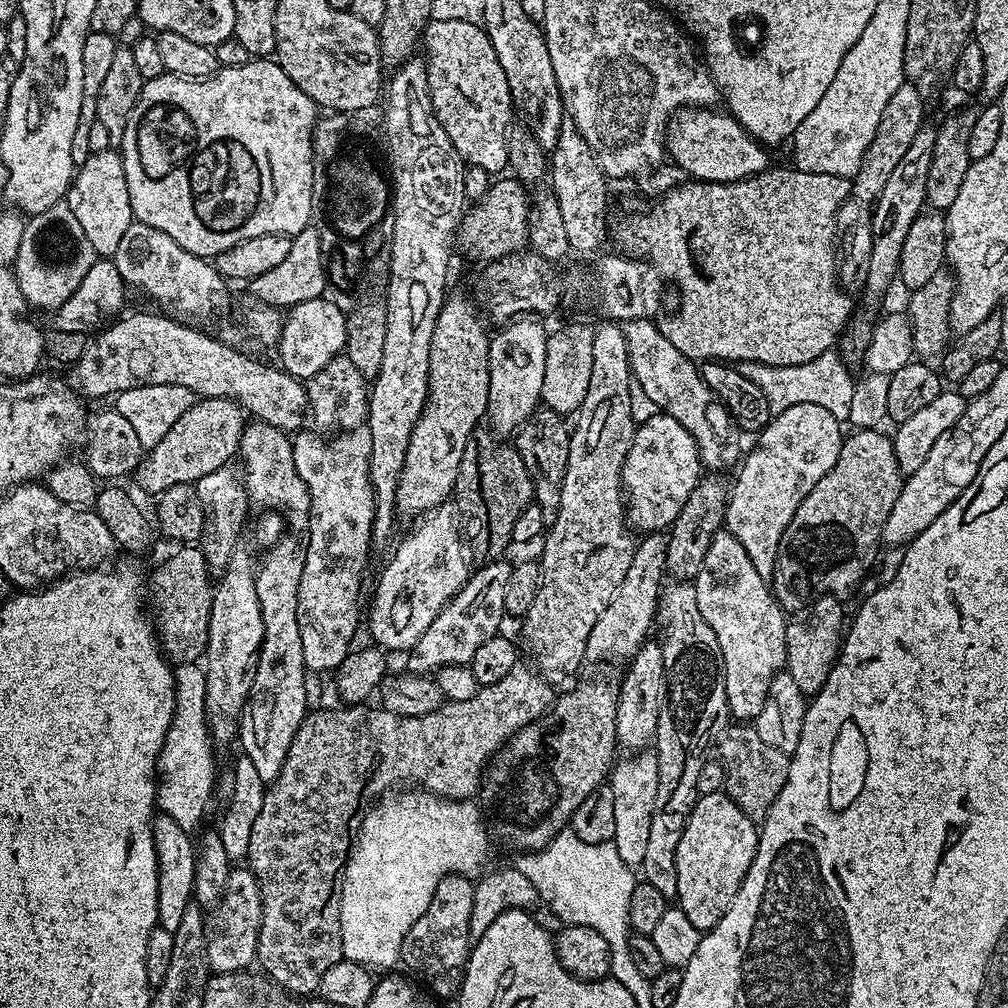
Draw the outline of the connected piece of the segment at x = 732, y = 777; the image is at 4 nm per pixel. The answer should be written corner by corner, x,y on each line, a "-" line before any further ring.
744,722
729,727
724,735
719,737
718,744
718,759
724,766
723,791
727,792
728,797
753,820
763,821
774,798
778,798
782,786
788,781
789,753
774,750
774,746
762,742
755,727

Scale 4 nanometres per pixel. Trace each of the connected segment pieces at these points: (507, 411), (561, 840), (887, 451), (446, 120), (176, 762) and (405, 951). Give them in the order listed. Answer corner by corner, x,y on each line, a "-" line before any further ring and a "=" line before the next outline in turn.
513,319
505,323
501,327
505,328
497,336
495,333
488,342
490,394
486,420
491,431
501,438
511,437
531,418
541,403
542,378
546,378
548,336
543,326
532,320
535,319
=
561,834
539,849
531,860
528,856
520,856
514,861
516,870
530,880
531,885
537,890
539,903
549,908
561,921
561,925
577,924
590,926
590,930
598,930
602,938
612,938
612,908
618,902
630,902
630,894
634,894
638,883
638,876
633,869
622,862
618,850
610,844
587,844
571,834
=
862,428
853,431
853,436
843,441
840,445
840,457
838,462
834,462
834,466
826,474
826,478
822,478
822,482
818,482
818,486
814,486
814,490
810,490
810,494
806,494
806,498
802,498
802,506
798,506
798,510
794,514
794,518
790,522
790,526
786,526
786,530
782,534
782,542
780,549
776,555
774,562
774,570
770,577
770,587
779,602
781,608
785,613
796,614
801,610
807,609
812,601
822,596
835,596
837,598
843,597
843,592
848,592
864,575
867,574
867,564
877,559
878,549
881,547
882,541
880,535
882,534
882,526
886,526
886,518
890,518
890,510
894,510
894,502
898,502
898,494
902,490
904,481
906,479
905,473
900,471
896,455
894,454
894,446
892,445
892,436
886,434
883,436
882,431
876,428
=
430,19
422,33
423,46
432,109
450,142
454,142
454,150
458,150
461,161
473,168
503,173
500,171
509,167
508,123
514,113
514,101
487,32
480,24
468,21
=
199,663
175,665
176,705
174,718
170,722
170,730
166,730
166,738
162,742
160,758
156,761
158,783
156,798
161,813
169,815
185,832
195,833
195,828
204,820
204,811
208,808
208,799
212,796
212,787
216,784
216,760
212,754
214,741
208,731
206,718
206,674
=
451,875
442,878
434,890
434,898
430,898
430,906
426,906
426,914
422,914
422,918
410,926
410,934
406,934
400,947
399,963
405,964
409,968
407,971
433,997
455,997
464,981
464,968
468,965
470,951
468,934
474,894
474,884
469,877

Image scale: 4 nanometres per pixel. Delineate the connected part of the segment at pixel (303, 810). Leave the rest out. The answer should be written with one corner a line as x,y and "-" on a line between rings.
517,662
514,670
506,674
506,678
500,679
493,684
485,684
474,694
474,698
466,698
462,702
444,702
440,708
432,713
422,714
418,717
400,715
399,711
387,712
384,708
368,708
372,706
339,706
340,708
328,708
325,712
312,710
305,715
304,721
298,726
294,738
290,742
290,750
282,762
282,768
278,778
267,785
264,801
262,802
262,814
254,821
254,828
250,833
249,850
246,857
247,867
252,869
254,878
260,887
262,898
262,922
258,934
258,946
256,947
256,959
259,967
271,979
275,980
285,992
296,996
308,996
317,991
322,982
322,974
330,970
341,960
344,955
342,950
342,934
340,933
340,895
342,894
342,882
344,881
344,868
348,865
348,858
352,851
353,843
366,814
389,790
397,786
419,786
423,791
431,792
433,796
442,796
446,800
467,801
481,791
484,779
484,770
489,760
499,752
500,747
507,742
518,730
522,730
535,720
539,720
554,703
554,691
544,680
545,677
539,671
530,669
524,662

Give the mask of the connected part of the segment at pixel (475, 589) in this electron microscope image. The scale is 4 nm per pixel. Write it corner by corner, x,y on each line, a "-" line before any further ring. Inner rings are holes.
489,562
477,567
468,577
468,581
458,590
458,594
449,600
443,610
430,622
426,634
407,653
409,673
435,674
446,666
459,664
471,665
478,646
490,642
490,638
501,635
500,623
506,620
506,582
510,582
513,565
505,562

